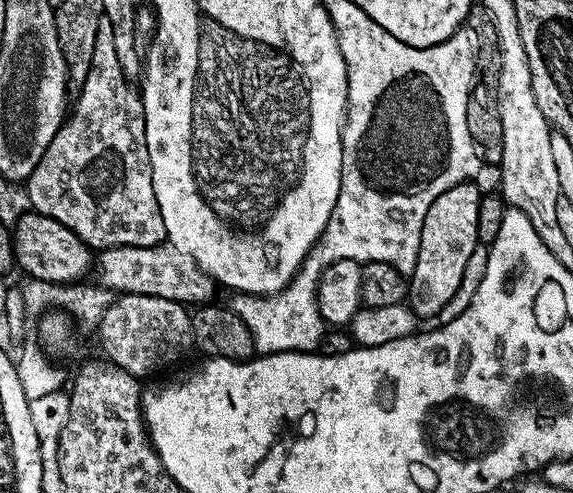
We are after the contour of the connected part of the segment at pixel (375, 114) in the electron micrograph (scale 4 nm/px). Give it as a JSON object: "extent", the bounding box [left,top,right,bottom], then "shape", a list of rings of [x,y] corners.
{"extent":[231,16,483,353],"shape":[[[369,16],[375,26],[371,28],[341,28],[333,27],[335,38],[339,42],[339,50],[343,54],[343,62],[347,66],[347,106],[345,107],[345,125],[341,128],[341,141],[343,142],[343,170],[341,171],[341,185],[339,186],[339,198],[335,202],[335,210],[331,210],[331,218],[327,218],[327,226],[323,234],[313,244],[313,249],[305,255],[305,261],[301,268],[291,278],[291,282],[282,292],[276,292],[274,296],[246,296],[244,294],[234,295],[231,301],[231,307],[235,314],[243,318],[243,322],[251,330],[254,349],[262,353],[270,352],[317,352],[320,349],[321,339],[325,336],[327,325],[321,319],[319,306],[317,305],[317,287],[321,272],[327,266],[331,266],[340,260],[356,260],[358,262],[387,262],[395,266],[395,270],[412,274],[415,270],[415,262],[419,258],[419,238],[423,234],[423,218],[427,218],[427,210],[431,202],[439,194],[451,190],[451,186],[464,184],[474,179],[480,168],[483,168],[483,161],[477,155],[477,147],[471,142],[471,134],[467,134],[467,98],[473,88],[475,79],[475,56],[469,49],[465,50],[465,43],[470,43],[471,36],[468,31],[459,30],[453,35],[452,41],[446,41],[444,44],[438,44],[435,47],[429,47],[428,44],[409,44],[409,40],[401,41],[401,36],[397,32],[389,32],[377,16]]]}

